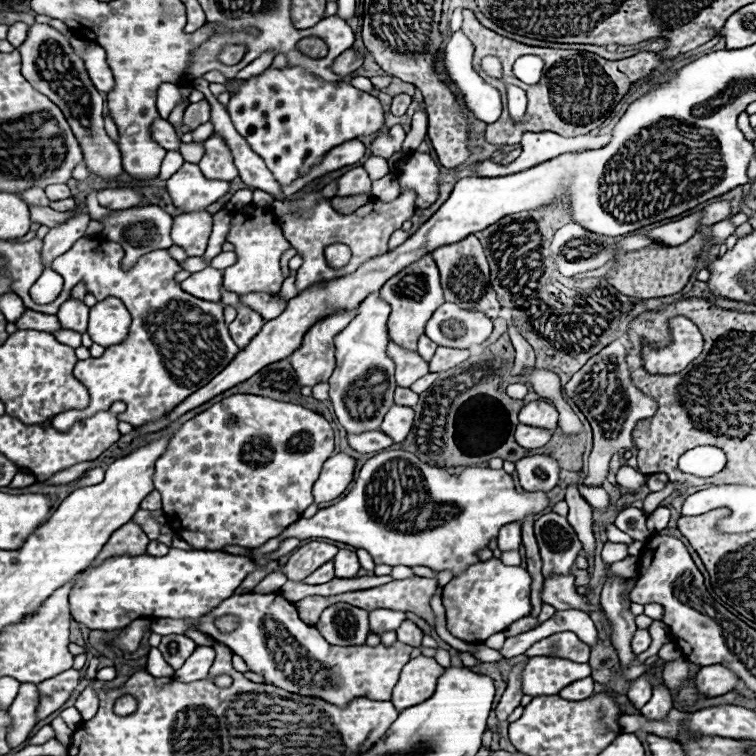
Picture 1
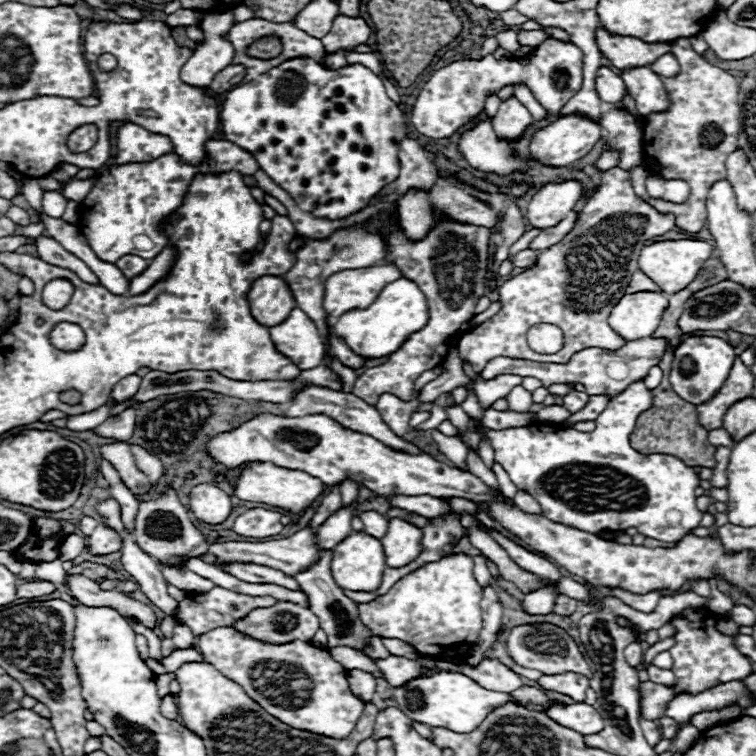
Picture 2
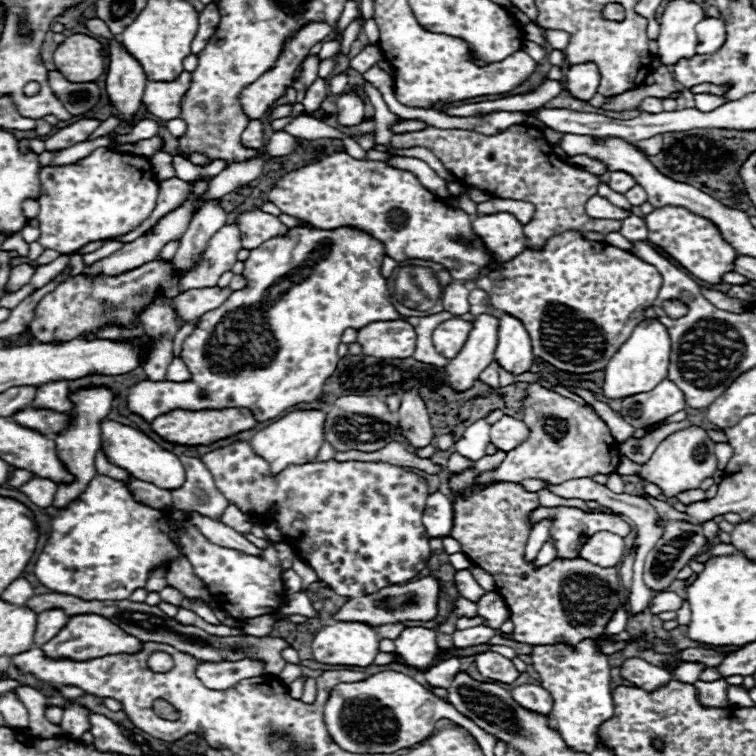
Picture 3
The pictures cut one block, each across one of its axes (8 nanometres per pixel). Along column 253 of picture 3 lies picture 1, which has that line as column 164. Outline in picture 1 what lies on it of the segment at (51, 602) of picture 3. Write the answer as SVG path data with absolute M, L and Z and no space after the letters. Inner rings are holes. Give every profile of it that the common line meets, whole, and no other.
M168 634L162 638L158 650L164 654L164 660L178 670L182 666L182 662L186 662L186 658L194 652L194 640L190 640L184 634Z

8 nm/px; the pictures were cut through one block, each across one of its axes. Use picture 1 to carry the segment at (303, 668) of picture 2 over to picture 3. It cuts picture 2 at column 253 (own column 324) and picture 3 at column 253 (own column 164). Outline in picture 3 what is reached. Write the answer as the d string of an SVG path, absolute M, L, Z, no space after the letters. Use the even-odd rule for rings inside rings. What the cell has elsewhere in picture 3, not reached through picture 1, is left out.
M258 616L258 618L250 618L250 620L244 620L242 624L242 630L248 632L248 634L254 634L254 636L268 636L272 626L274 626L274 618L272 616Z

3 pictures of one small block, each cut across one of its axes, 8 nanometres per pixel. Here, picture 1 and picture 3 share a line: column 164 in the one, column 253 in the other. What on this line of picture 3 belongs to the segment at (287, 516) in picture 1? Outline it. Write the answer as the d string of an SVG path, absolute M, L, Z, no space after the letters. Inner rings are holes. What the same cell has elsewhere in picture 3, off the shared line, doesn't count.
M234 442L230 446L224 448L216 448L204 456L200 456L200 460L204 462L204 466L210 470L216 488L226 496L226 500L230 504L236 504L242 512L250 512L252 516L256 516L262 522L276 522L282 536L286 538L286 542L292 546L294 554L300 556L308 566L312 566L312 570L316 572L316 576L328 584L336 594L346 596L346 598L354 598L354 596L366 596L370 592L378 592L386 586L394 586L394 584L402 584L412 580L420 570L426 568L426 562L430 558L430 544L428 544L428 534L426 528L422 524L422 514L424 514L424 506L426 506L426 498L428 494L428 484L422 476L404 470L402 466L396 464L388 464L388 462L336 462L336 460L328 460L328 462L306 462L302 466L288 466L284 472L272 476L270 474L270 464L260 458L258 454L254 454L250 442Z

